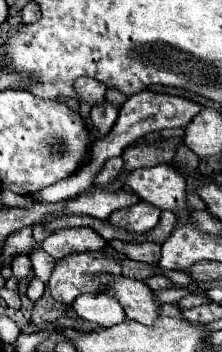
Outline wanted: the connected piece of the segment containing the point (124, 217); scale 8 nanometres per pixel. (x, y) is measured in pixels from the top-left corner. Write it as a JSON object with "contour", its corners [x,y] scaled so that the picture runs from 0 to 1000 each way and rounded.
{"contour":[[[653,571],[599,582],[599,588],[563,588],[563,594],[527,594],[518,605],[500,605],[491,634],[599,662],[662,662],[680,656],[707,628],[716,628],[716,594],[698,582],[671,582]]]}

